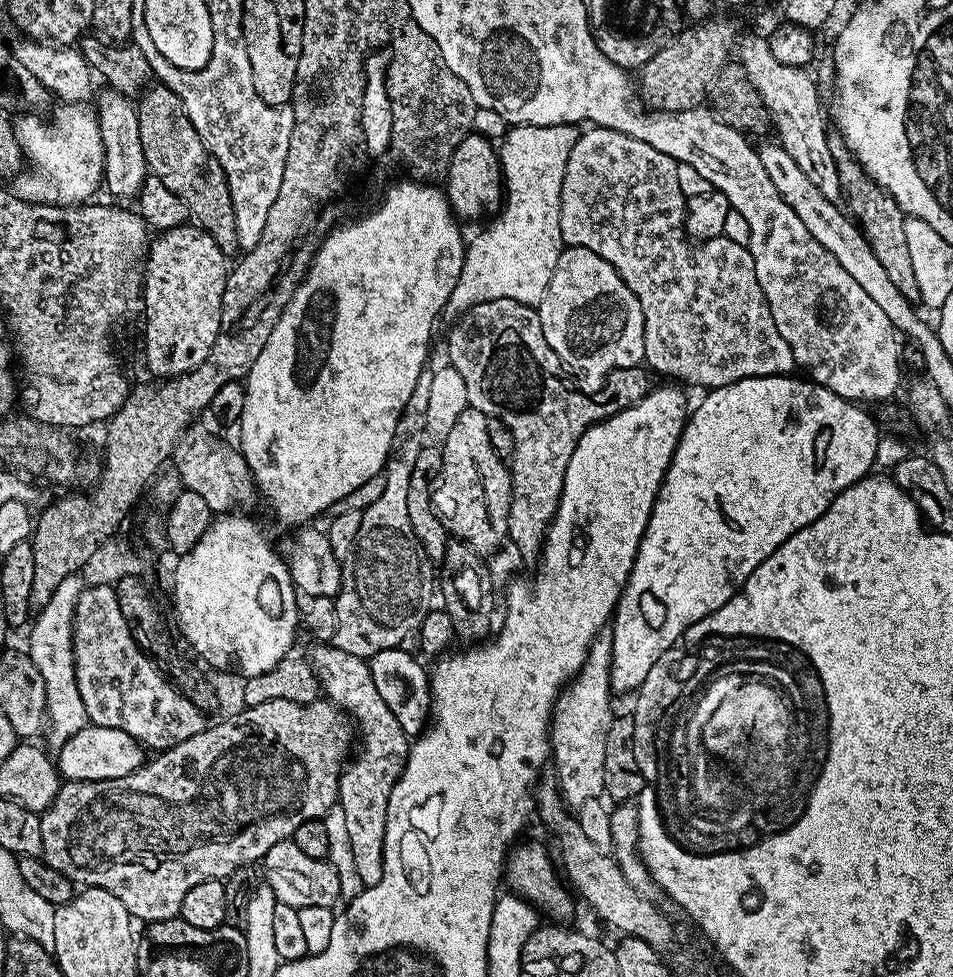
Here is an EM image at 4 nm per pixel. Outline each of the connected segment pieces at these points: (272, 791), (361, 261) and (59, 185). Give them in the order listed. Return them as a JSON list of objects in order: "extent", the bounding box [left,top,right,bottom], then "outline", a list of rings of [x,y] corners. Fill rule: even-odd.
[{"extent":[40,698,354,921],"outline":[[[274,698],[270,702],[262,702],[253,708],[244,706],[241,709],[229,724],[216,724],[213,728],[212,725],[205,727],[202,734],[194,734],[194,738],[184,740],[183,747],[192,748],[192,800],[180,800],[177,804],[171,804],[164,797],[178,795],[180,783],[188,776],[188,760],[184,756],[179,756],[179,751],[176,750],[161,751],[157,755],[160,756],[157,760],[149,759],[143,767],[128,777],[113,778],[110,781],[70,780],[61,783],[54,802],[45,808],[40,816],[43,860],[50,866],[54,866],[58,874],[66,874],[66,878],[70,878],[73,885],[101,888],[114,894],[114,898],[118,898],[118,902],[122,902],[122,906],[126,906],[128,913],[137,921],[171,920],[179,917],[182,898],[186,898],[186,893],[194,886],[198,886],[198,882],[224,880],[234,870],[263,861],[270,846],[274,846],[274,842],[291,838],[294,830],[302,826],[302,822],[321,819],[334,807],[340,794],[342,765],[349,759],[348,743],[351,742],[352,736],[354,740],[354,728],[349,717],[327,698],[317,698],[309,704],[290,702],[286,698]]]},{"extent":[238,182,466,526],"outline":[[[407,182],[396,184],[384,196],[384,201],[377,206],[376,212],[356,220],[353,224],[341,223],[320,241],[316,256],[312,259],[308,273],[298,286],[294,298],[286,306],[282,318],[274,326],[266,346],[262,346],[262,354],[254,358],[254,366],[248,368],[244,393],[246,406],[242,406],[240,423],[240,441],[238,447],[244,453],[247,471],[256,479],[256,484],[272,499],[272,508],[291,526],[304,526],[316,515],[327,513],[334,502],[346,498],[362,482],[370,482],[370,478],[381,475],[394,442],[394,426],[398,426],[398,418],[410,399],[414,385],[426,370],[424,364],[428,360],[428,343],[432,340],[432,323],[441,319],[450,294],[454,294],[454,286],[458,286],[458,274],[462,274],[466,236],[460,233],[461,225],[458,217],[448,204],[448,197],[428,182]]]},{"extent":[10,102,105,206],"outline":[[[60,102],[56,106],[49,124],[39,120],[36,114],[24,114],[20,121],[15,121],[16,137],[29,168],[11,181],[10,188],[18,198],[31,204],[83,206],[105,183],[104,148],[97,109],[87,108],[89,105],[84,102]]]}]

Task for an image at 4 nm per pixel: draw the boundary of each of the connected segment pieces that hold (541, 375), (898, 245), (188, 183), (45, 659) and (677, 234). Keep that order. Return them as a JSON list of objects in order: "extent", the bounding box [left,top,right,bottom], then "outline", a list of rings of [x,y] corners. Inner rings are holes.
[{"extent":[446,298,649,561],"outline":[[[510,298],[482,302],[453,324],[448,332],[446,360],[466,384],[468,407],[501,420],[514,438],[508,540],[518,546],[521,561],[535,561],[562,498],[570,454],[574,454],[582,434],[647,396],[649,373],[640,366],[619,368],[597,387],[601,387],[597,392],[583,392],[571,375],[564,376],[566,366],[542,334],[539,311]]]},{"extent":[828,134,920,302],"outline":[[[832,134],[828,137],[830,154],[838,166],[838,182],[842,193],[842,200],[856,222],[865,239],[868,240],[870,250],[874,250],[874,258],[882,262],[882,270],[890,277],[890,282],[902,290],[902,294],[913,302],[920,300],[918,279],[914,276],[914,265],[910,262],[909,247],[906,246],[906,214],[898,206],[898,202],[882,186],[878,186],[866,174],[862,167],[846,146],[844,137]]]},{"extent":[136,86,234,249],"outline":[[[152,86],[139,99],[136,109],[138,127],[149,173],[160,178],[185,203],[191,219],[210,233],[220,248],[231,249],[234,223],[228,179],[201,140],[198,130],[192,128],[188,115],[180,109],[178,94],[163,86]]]},{"extent":[27,606,89,742],"outline":[[[49,606],[39,613],[40,624],[33,623],[32,637],[28,640],[27,655],[32,657],[34,666],[38,666],[38,670],[42,674],[42,678],[46,682],[47,706],[48,714],[47,723],[52,728],[52,736],[57,742],[63,742],[71,738],[72,735],[78,734],[85,725],[89,723],[86,714],[86,706],[82,706],[82,694],[80,687],[76,681],[76,650],[74,647],[74,612],[71,607],[56,608],[57,606]]]},{"extent":[559,126,694,285],"outline":[[[592,126],[585,129],[571,148],[560,191],[559,229],[564,244],[598,254],[614,266],[615,272],[627,285],[631,273],[624,268],[624,260],[632,260],[636,265],[644,266],[660,257],[667,246],[674,250],[680,245],[683,245],[683,249],[691,249],[694,242],[684,224],[687,196],[679,189],[677,166],[677,161],[671,156],[655,150],[654,146],[640,139],[606,127]]]}]

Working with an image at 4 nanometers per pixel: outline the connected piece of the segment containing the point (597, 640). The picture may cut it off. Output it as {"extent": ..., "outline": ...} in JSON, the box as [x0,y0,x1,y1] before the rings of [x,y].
{"extent":[550,625,614,810],"outline":[[[605,625],[592,640],[588,648],[586,662],[580,668],[571,684],[561,695],[560,702],[553,705],[553,717],[550,725],[550,746],[552,760],[558,772],[557,787],[567,807],[578,810],[582,803],[599,799],[605,793],[605,744],[609,727],[612,725],[614,713],[610,698],[611,668],[613,660],[613,630]]]}

